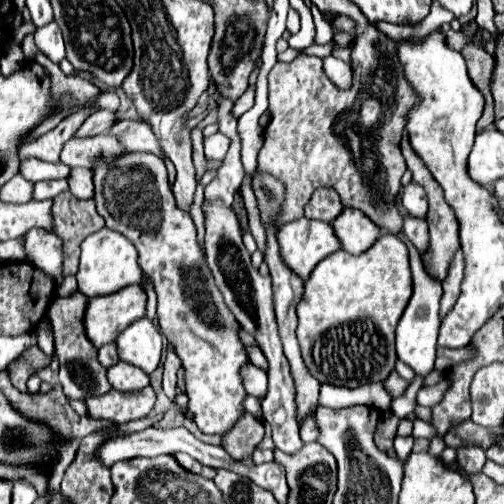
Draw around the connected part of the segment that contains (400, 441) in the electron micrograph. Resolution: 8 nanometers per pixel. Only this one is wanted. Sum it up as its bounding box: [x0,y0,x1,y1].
[394,436,414,460]

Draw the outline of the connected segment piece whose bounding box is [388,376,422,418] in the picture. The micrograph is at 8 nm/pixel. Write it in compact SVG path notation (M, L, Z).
M416 376L416 380L408 386L406 394L400 396L400 398L396 398L396 400L392 400L388 412L396 414L398 418L404 418L406 414L412 414L414 406L416 406L416 392L418 392L420 386L422 386L422 380L418 380L418 376Z

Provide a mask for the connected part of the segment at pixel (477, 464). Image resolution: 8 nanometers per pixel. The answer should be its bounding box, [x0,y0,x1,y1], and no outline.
[456,444,486,472]

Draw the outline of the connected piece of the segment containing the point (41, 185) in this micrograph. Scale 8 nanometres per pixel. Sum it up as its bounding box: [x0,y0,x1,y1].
[32,180,68,200]

